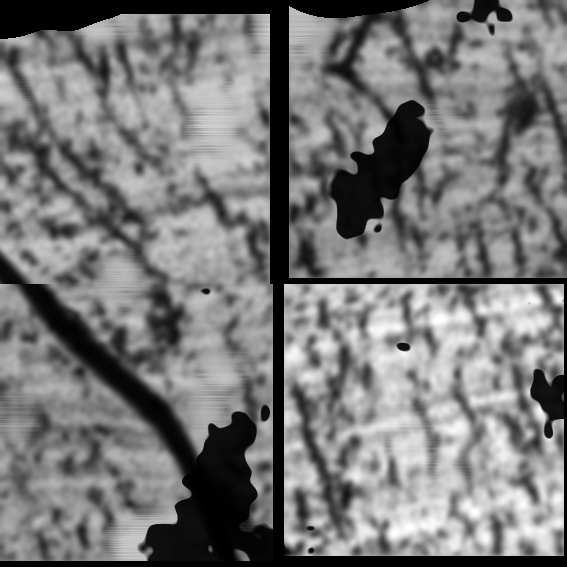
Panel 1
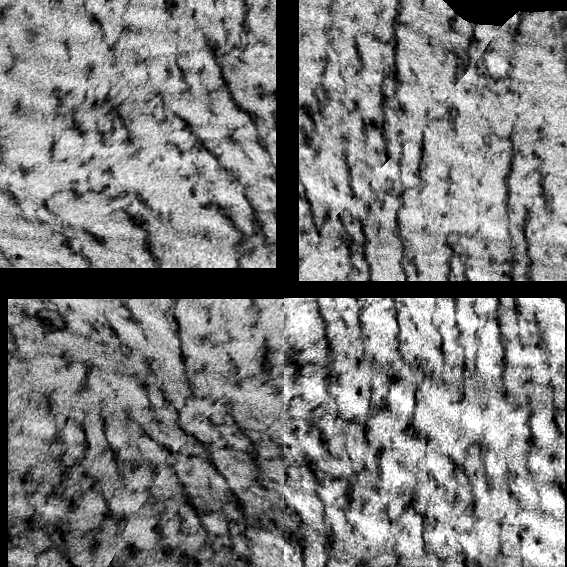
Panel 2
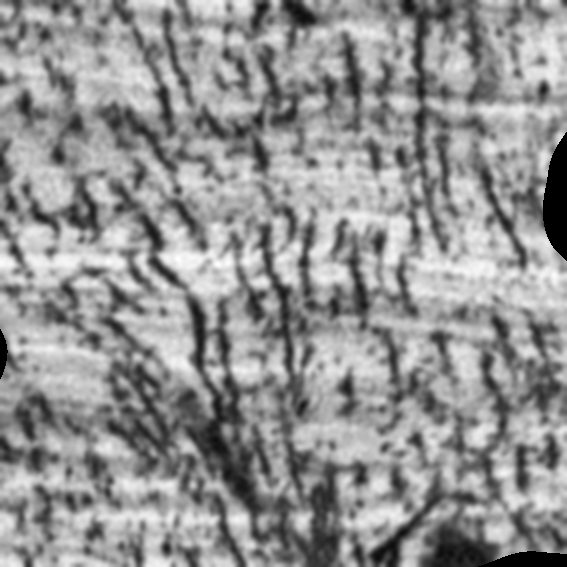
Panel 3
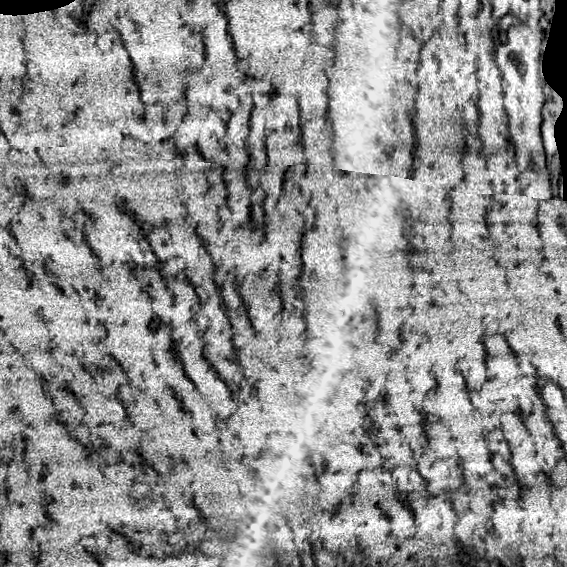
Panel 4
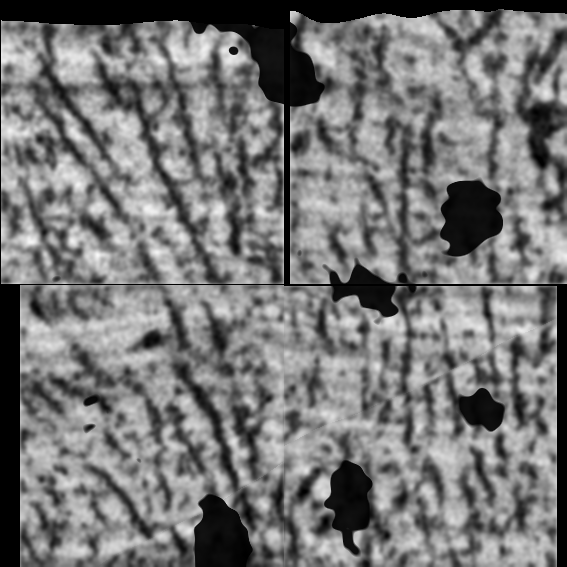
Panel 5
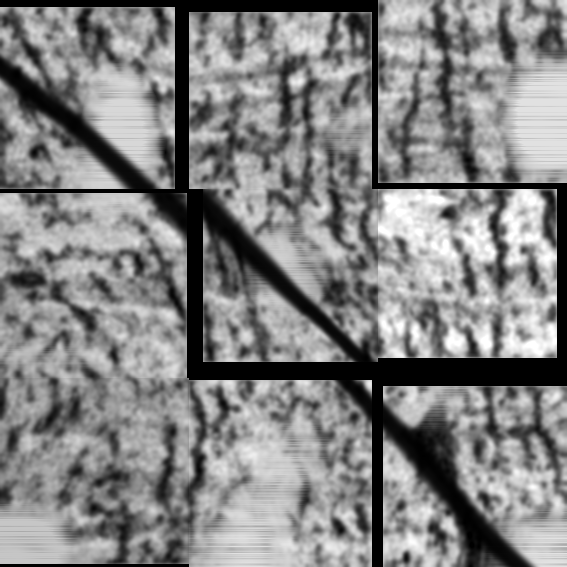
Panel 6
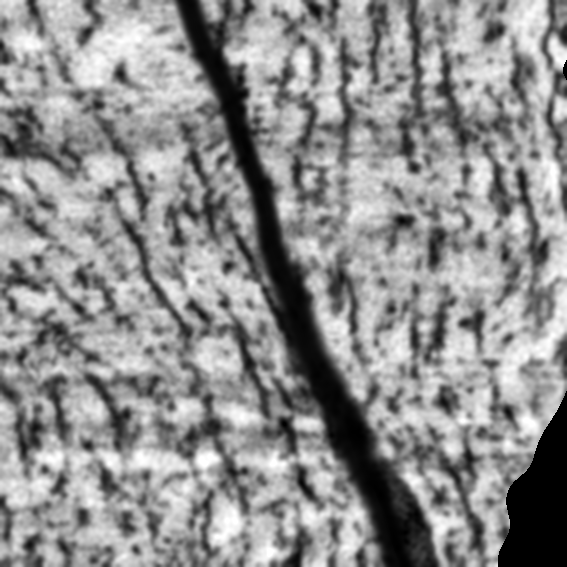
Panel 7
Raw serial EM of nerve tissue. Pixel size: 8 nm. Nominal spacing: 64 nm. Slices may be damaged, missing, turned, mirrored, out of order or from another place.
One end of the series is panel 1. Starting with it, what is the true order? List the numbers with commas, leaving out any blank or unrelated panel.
1, 3, 4, 5, 2, 7, 6

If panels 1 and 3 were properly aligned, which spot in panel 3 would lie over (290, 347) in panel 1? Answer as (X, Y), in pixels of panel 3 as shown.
(257, 278)

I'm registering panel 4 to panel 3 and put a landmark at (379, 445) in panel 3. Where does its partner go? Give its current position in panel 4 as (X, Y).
(400, 504)

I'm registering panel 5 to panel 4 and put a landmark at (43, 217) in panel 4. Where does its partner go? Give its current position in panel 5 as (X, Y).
(23, 253)

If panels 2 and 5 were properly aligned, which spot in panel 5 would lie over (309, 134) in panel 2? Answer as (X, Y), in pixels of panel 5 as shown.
(224, 181)

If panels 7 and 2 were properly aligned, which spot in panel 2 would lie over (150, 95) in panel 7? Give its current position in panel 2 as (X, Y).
(210, 119)

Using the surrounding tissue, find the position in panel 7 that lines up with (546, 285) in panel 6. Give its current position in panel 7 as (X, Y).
(489, 308)

